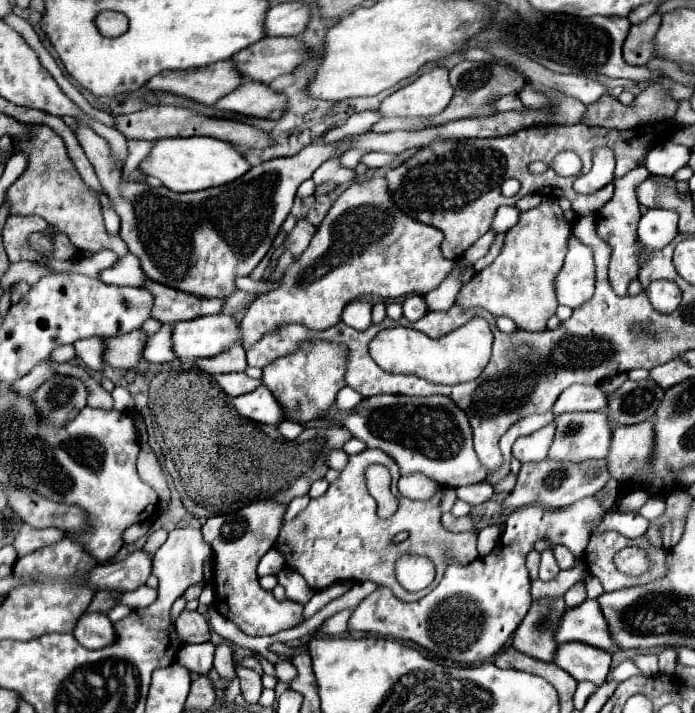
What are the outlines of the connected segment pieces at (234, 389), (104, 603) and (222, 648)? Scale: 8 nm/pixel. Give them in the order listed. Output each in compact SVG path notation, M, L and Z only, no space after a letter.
M222 373L222 375L216 375L216 381L230 397L250 393L260 385L258 379L250 379L246 373Z
M98 591L92 599L92 603L88 605L88 611L100 611L100 613L106 613L110 607L116 605L116 597L120 593L118 591Z
M222 643L216 647L216 657L214 657L214 669L218 671L218 675L222 677L228 677L228 679L234 679L236 673L234 673L234 661L232 661L232 647Z

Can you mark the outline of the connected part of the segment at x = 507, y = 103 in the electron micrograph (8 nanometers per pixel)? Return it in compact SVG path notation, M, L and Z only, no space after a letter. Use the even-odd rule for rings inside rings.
M502 97L498 103L496 103L496 111L522 111L524 105L518 97Z

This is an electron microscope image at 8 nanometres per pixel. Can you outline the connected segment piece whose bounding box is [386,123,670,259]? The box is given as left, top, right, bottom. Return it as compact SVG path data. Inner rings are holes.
M654 123L654 125L642 125L640 129L604 129L604 127L588 127L588 125L558 125L550 127L530 127L522 129L514 135L502 137L502 139L476 139L476 141L434 141L434 145L424 147L414 157L410 157L406 163L402 163L396 169L390 169L386 173L386 179L390 183L390 193L394 203L406 211L410 217L434 225L444 233L442 241L442 253L446 259L460 259L464 251L482 237L494 219L494 213L500 205L516 205L518 199L522 199L528 193L542 193L546 197L568 197L572 201L572 209L578 217L596 213L602 205L606 205L614 195L614 183L608 183L600 191L594 191L590 195L580 195L572 189L572 183L576 177L558 177L552 169L552 159L561 151L570 149L580 157L582 161L582 173L588 173L592 167L592 151L598 145L608 145L614 149L614 143L618 143L620 151L616 153L616 179L626 175L628 171L642 165L642 159L646 157L646 149L664 143L670 137L670 125L668 123ZM534 159L542 159L547 165L542 175L530 173L528 165ZM516 177L522 183L522 189L516 197L502 197L500 185L504 179Z

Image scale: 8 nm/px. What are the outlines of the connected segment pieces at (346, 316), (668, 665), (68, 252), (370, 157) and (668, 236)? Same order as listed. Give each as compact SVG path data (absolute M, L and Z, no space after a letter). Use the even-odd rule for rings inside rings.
M368 301L348 303L342 311L342 323L346 323L348 327L354 327L358 331L364 331L372 325L370 313L372 313L372 305Z
M666 647L658 653L658 665L660 665L660 673L668 673L672 675L676 669L676 649Z
M56 235L56 243L54 243L54 253L52 253L52 259L58 259L58 261L70 261L74 257L74 253L78 253L78 249L70 243L68 237L64 235Z
M368 153L366 157L362 157L362 161L364 161L368 167L386 167L386 165L390 165L394 159L396 159L396 155L392 155L392 153Z
M648 209L638 223L638 239L648 249L662 249L678 235L678 213L668 209Z

